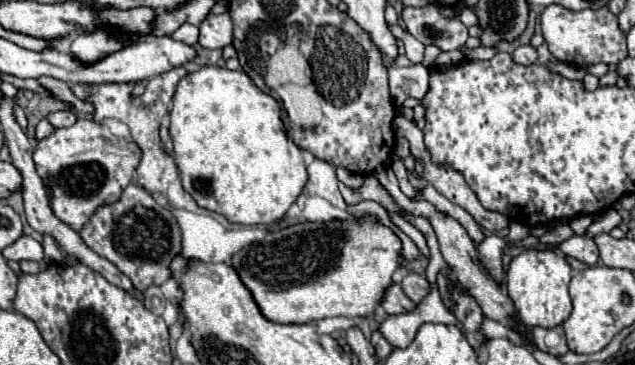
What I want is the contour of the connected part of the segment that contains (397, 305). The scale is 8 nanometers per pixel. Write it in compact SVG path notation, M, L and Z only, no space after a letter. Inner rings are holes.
M393 283L393 285L389 285L389 287L385 289L381 307L383 307L389 315L397 315L397 313L411 311L411 309L415 307L415 303L405 297L405 293L401 291L401 287L399 287L397 283Z

